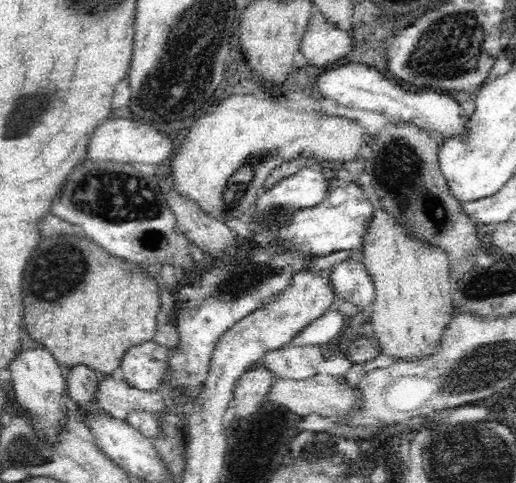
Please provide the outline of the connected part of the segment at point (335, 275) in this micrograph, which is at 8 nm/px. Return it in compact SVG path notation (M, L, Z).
M358 256L334 264L327 278L336 296L358 307L370 308L374 294L373 280Z

